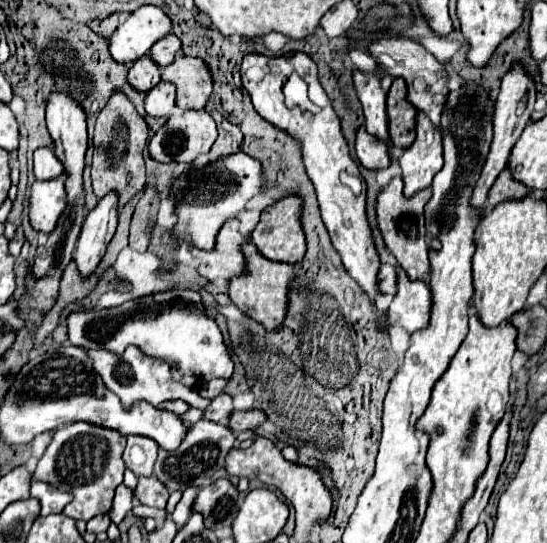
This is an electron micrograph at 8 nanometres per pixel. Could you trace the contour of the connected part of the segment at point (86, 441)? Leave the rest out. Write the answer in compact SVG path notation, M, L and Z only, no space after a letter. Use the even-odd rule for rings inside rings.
M74 423L68 427L60 427L48 449L44 451L36 471L36 481L46 481L62 491L68 491L74 495L74 501L64 509L66 517L90 521L96 515L108 513L114 499L114 489L122 483L124 475L124 463L122 463L122 451L126 445L126 437L122 437L116 431L88 425L88 423ZM110 457L120 457L120 461L112 461Z

